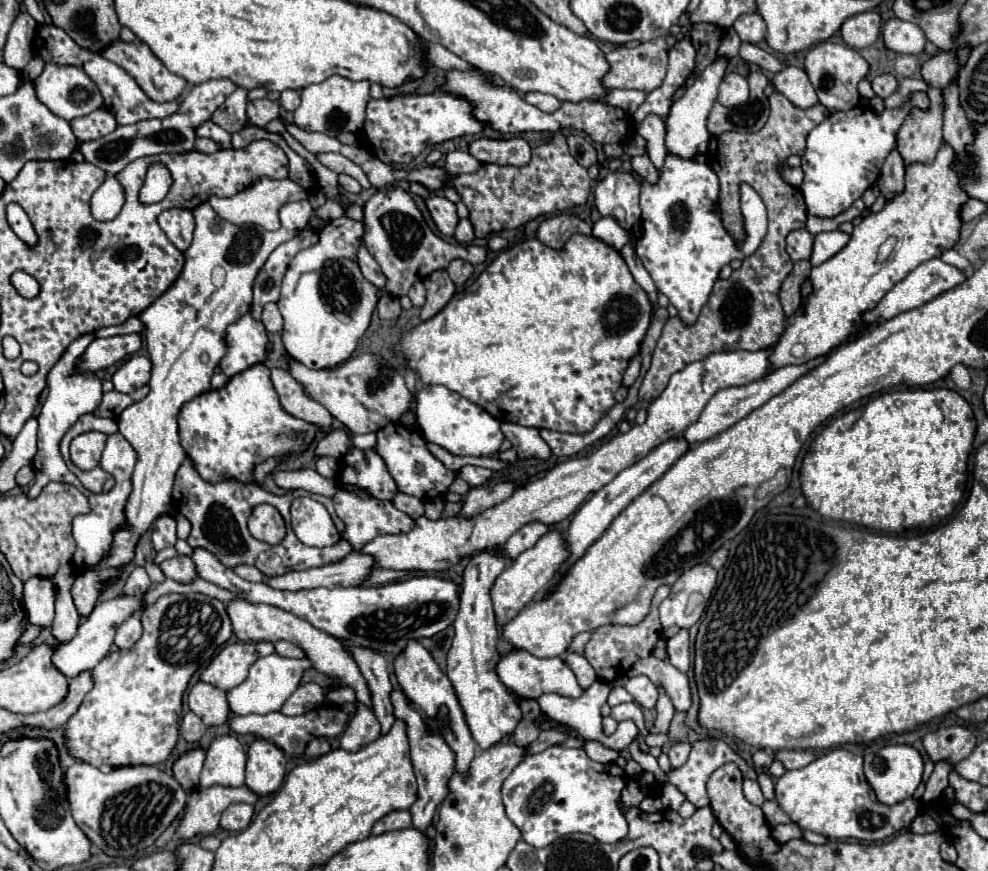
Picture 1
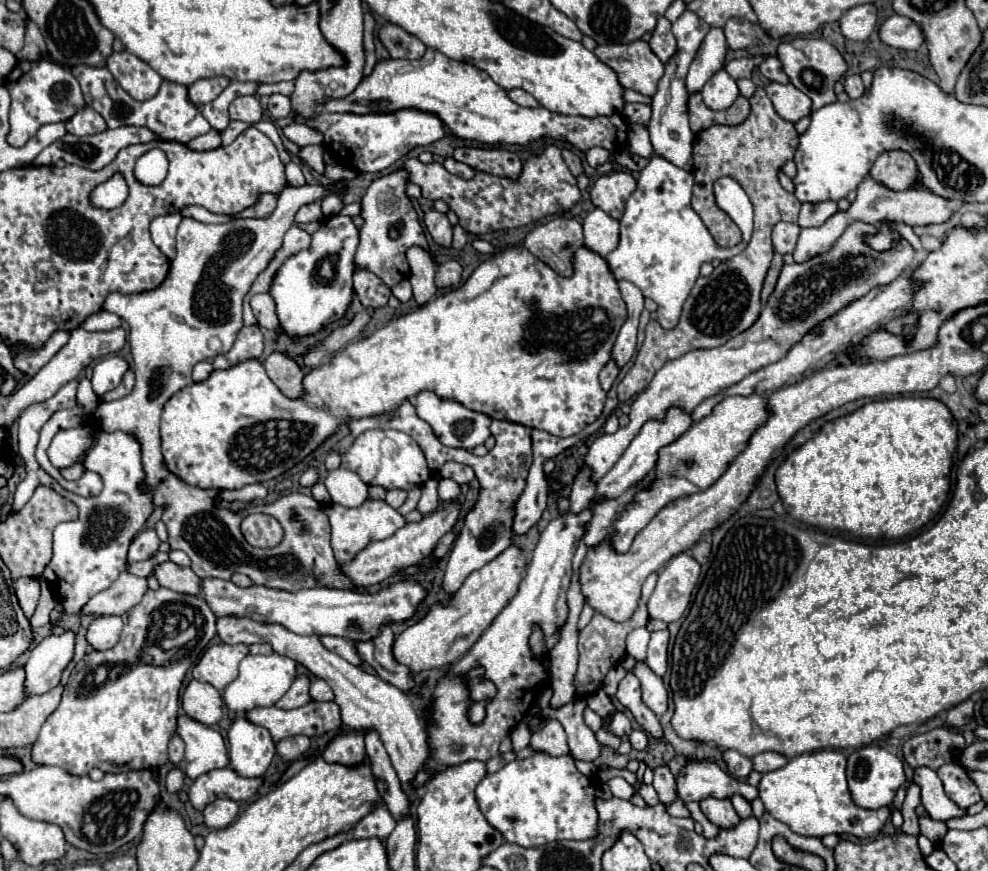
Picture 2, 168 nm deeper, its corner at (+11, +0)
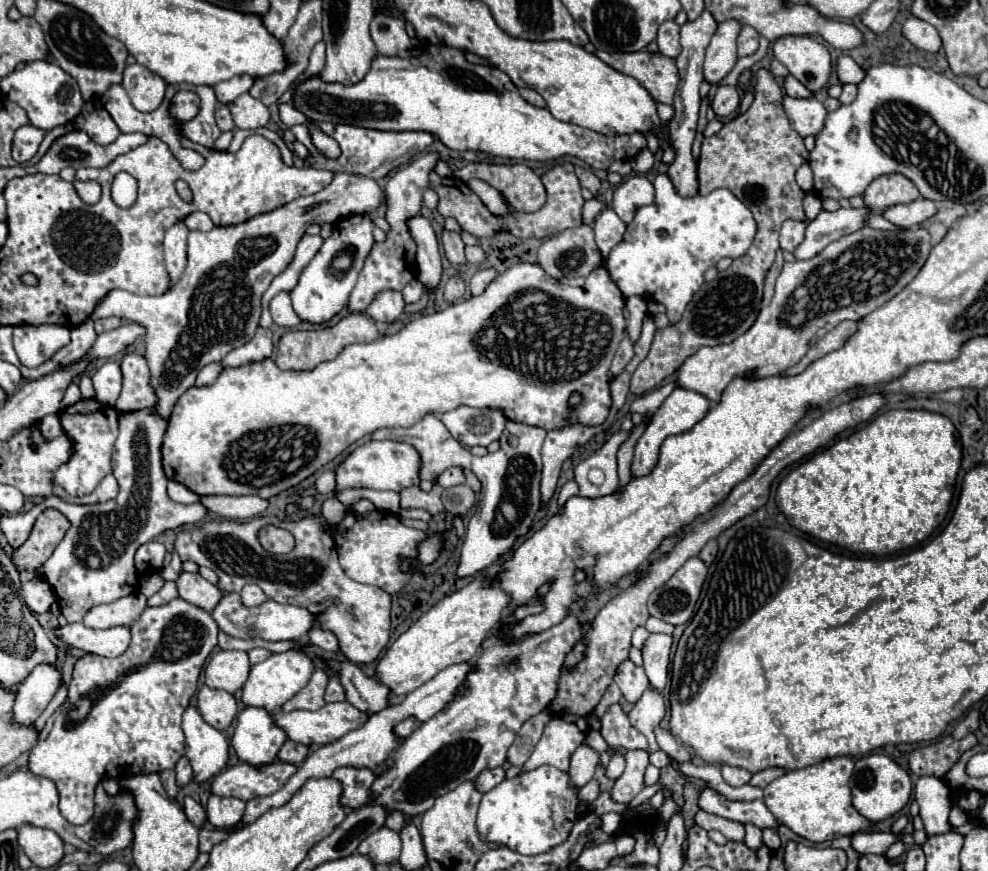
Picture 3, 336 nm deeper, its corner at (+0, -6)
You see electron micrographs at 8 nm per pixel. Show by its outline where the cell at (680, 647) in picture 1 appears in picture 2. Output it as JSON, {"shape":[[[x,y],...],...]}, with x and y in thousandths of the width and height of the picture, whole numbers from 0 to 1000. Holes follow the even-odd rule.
{"shape":[[[675,722],[659,727],[659,736],[657,736],[653,761],[669,777],[675,770],[675,743],[677,743],[677,724]]]}

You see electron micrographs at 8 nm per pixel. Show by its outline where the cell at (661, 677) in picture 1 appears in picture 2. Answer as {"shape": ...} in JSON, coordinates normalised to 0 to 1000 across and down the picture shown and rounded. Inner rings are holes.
{"shape":[[[645,759],[643,766],[639,768],[643,773],[643,777],[649,782],[649,791],[651,791],[651,805],[655,807],[655,812],[669,823],[675,816],[675,807],[677,807],[677,796],[673,791],[673,784],[667,775],[659,773],[659,768],[655,768],[655,763],[651,759]]]}

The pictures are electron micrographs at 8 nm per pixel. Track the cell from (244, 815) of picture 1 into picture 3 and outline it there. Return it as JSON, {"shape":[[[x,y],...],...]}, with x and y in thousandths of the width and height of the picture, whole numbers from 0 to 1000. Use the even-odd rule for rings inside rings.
{"shape":[[[213,913],[209,924],[211,943],[221,952],[233,952],[241,947],[247,936],[247,929],[249,929],[247,920],[239,915],[221,915],[221,913]]]}

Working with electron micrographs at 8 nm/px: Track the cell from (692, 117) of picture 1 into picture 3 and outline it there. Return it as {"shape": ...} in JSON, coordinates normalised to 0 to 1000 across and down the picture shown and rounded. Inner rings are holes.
{"shape":[[[745,22],[731,24],[721,40],[721,47],[715,56],[715,70],[713,70],[713,91],[717,95],[731,93],[743,77],[747,63],[745,63],[745,45],[751,29]]]}

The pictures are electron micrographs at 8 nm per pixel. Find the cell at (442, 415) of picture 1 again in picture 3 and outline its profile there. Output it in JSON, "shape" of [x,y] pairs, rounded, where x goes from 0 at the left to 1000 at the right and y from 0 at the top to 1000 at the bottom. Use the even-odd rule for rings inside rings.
{"shape":[[[468,465],[453,474],[447,474],[445,483],[468,511],[494,513],[498,506],[506,504],[512,488],[512,476],[506,470],[480,470]]]}

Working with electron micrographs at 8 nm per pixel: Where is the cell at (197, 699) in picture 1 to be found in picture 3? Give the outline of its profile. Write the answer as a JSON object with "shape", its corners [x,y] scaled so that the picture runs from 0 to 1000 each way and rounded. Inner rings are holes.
{"shape":[[[204,786],[204,791],[200,793],[200,816],[209,830],[225,839],[237,828],[241,809],[237,798],[233,798],[231,793],[221,793]]]}

